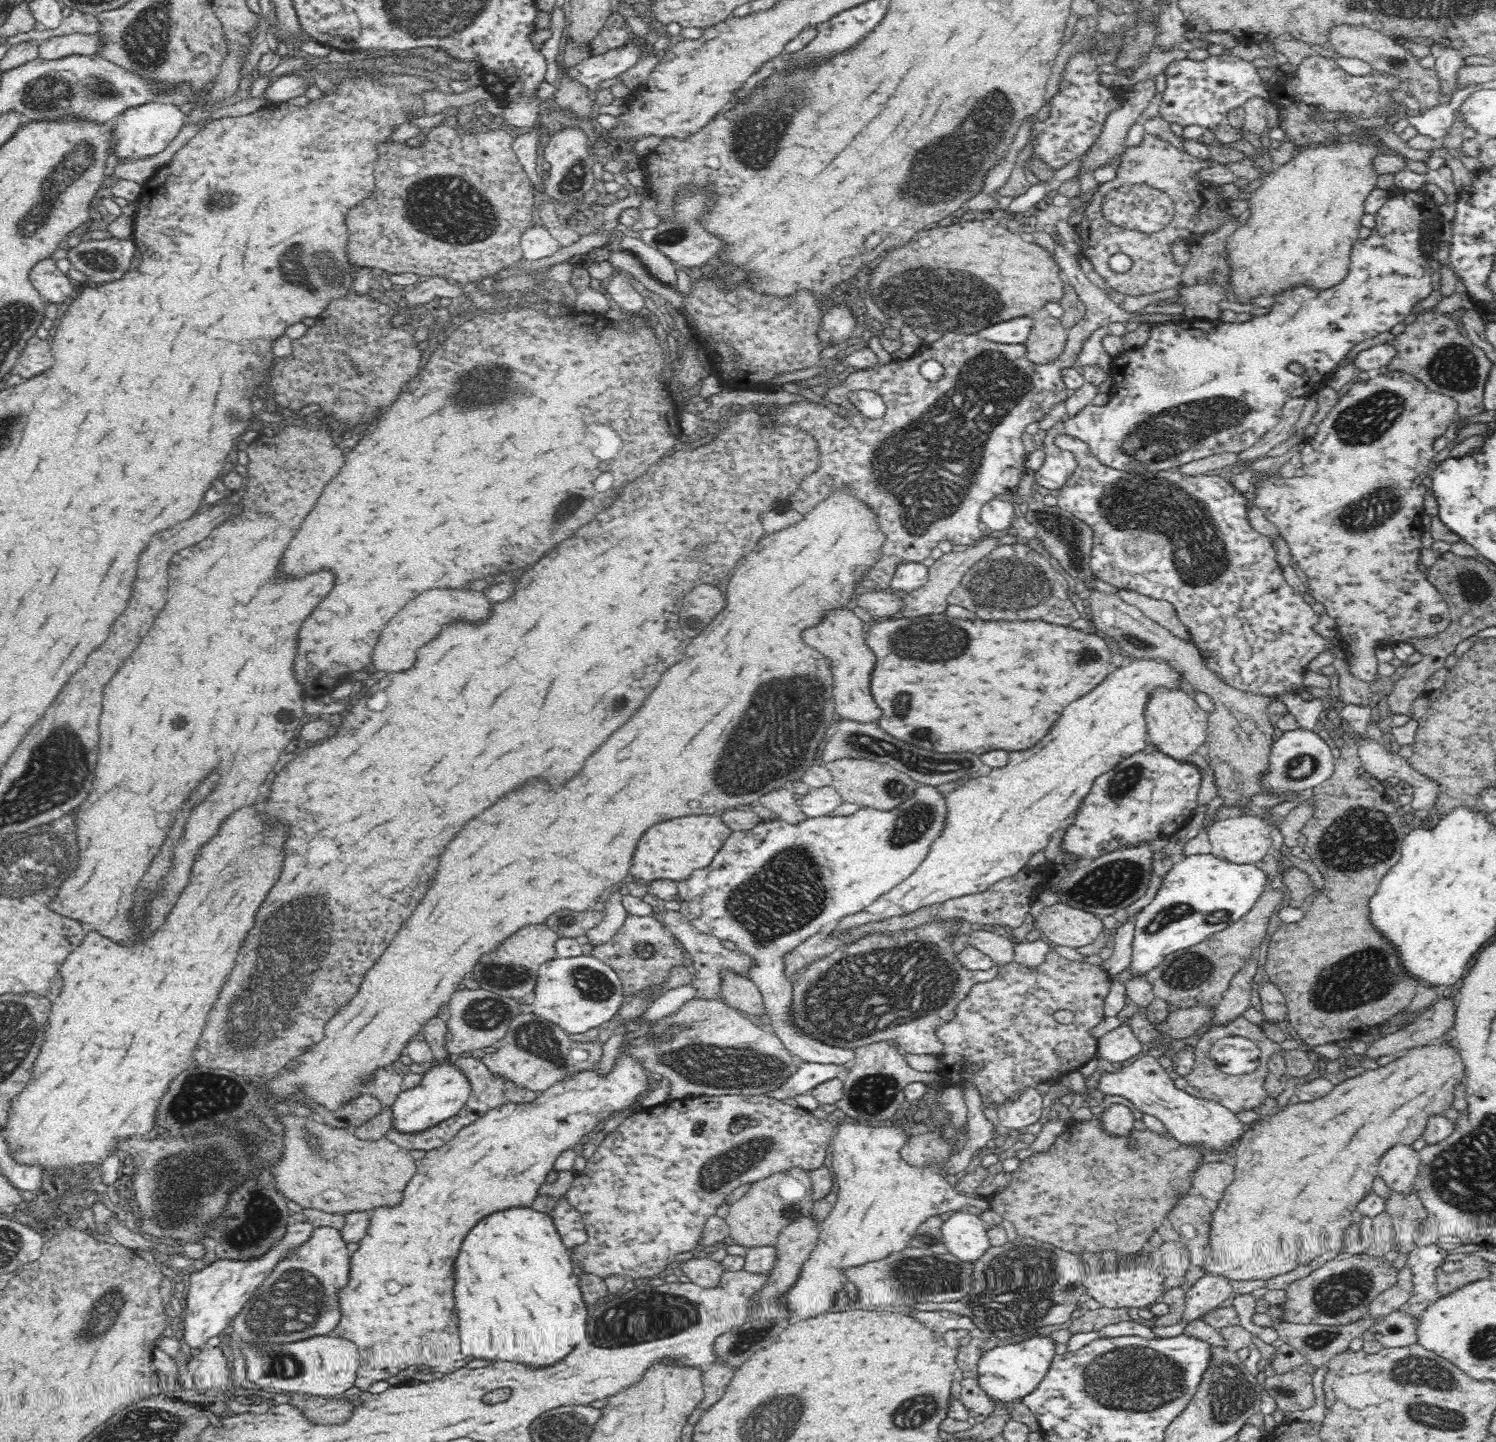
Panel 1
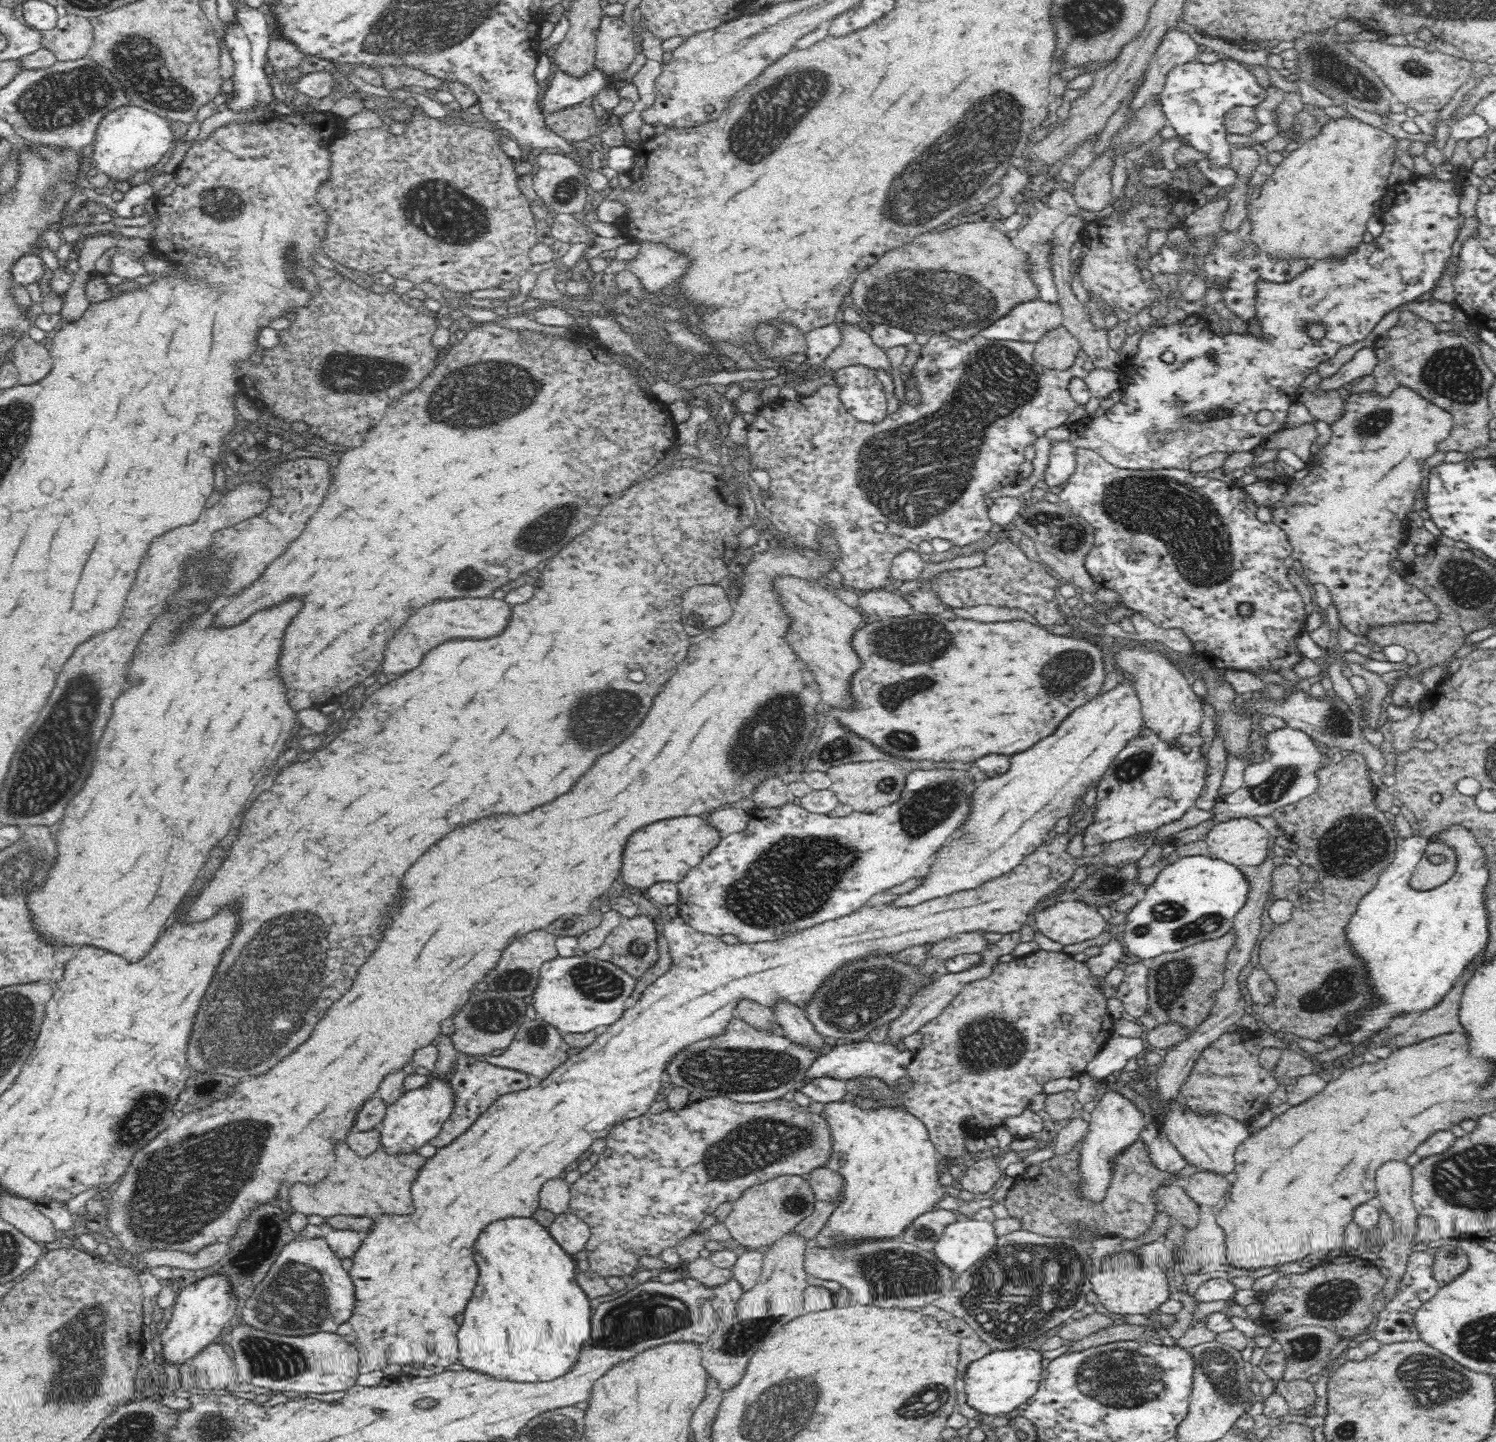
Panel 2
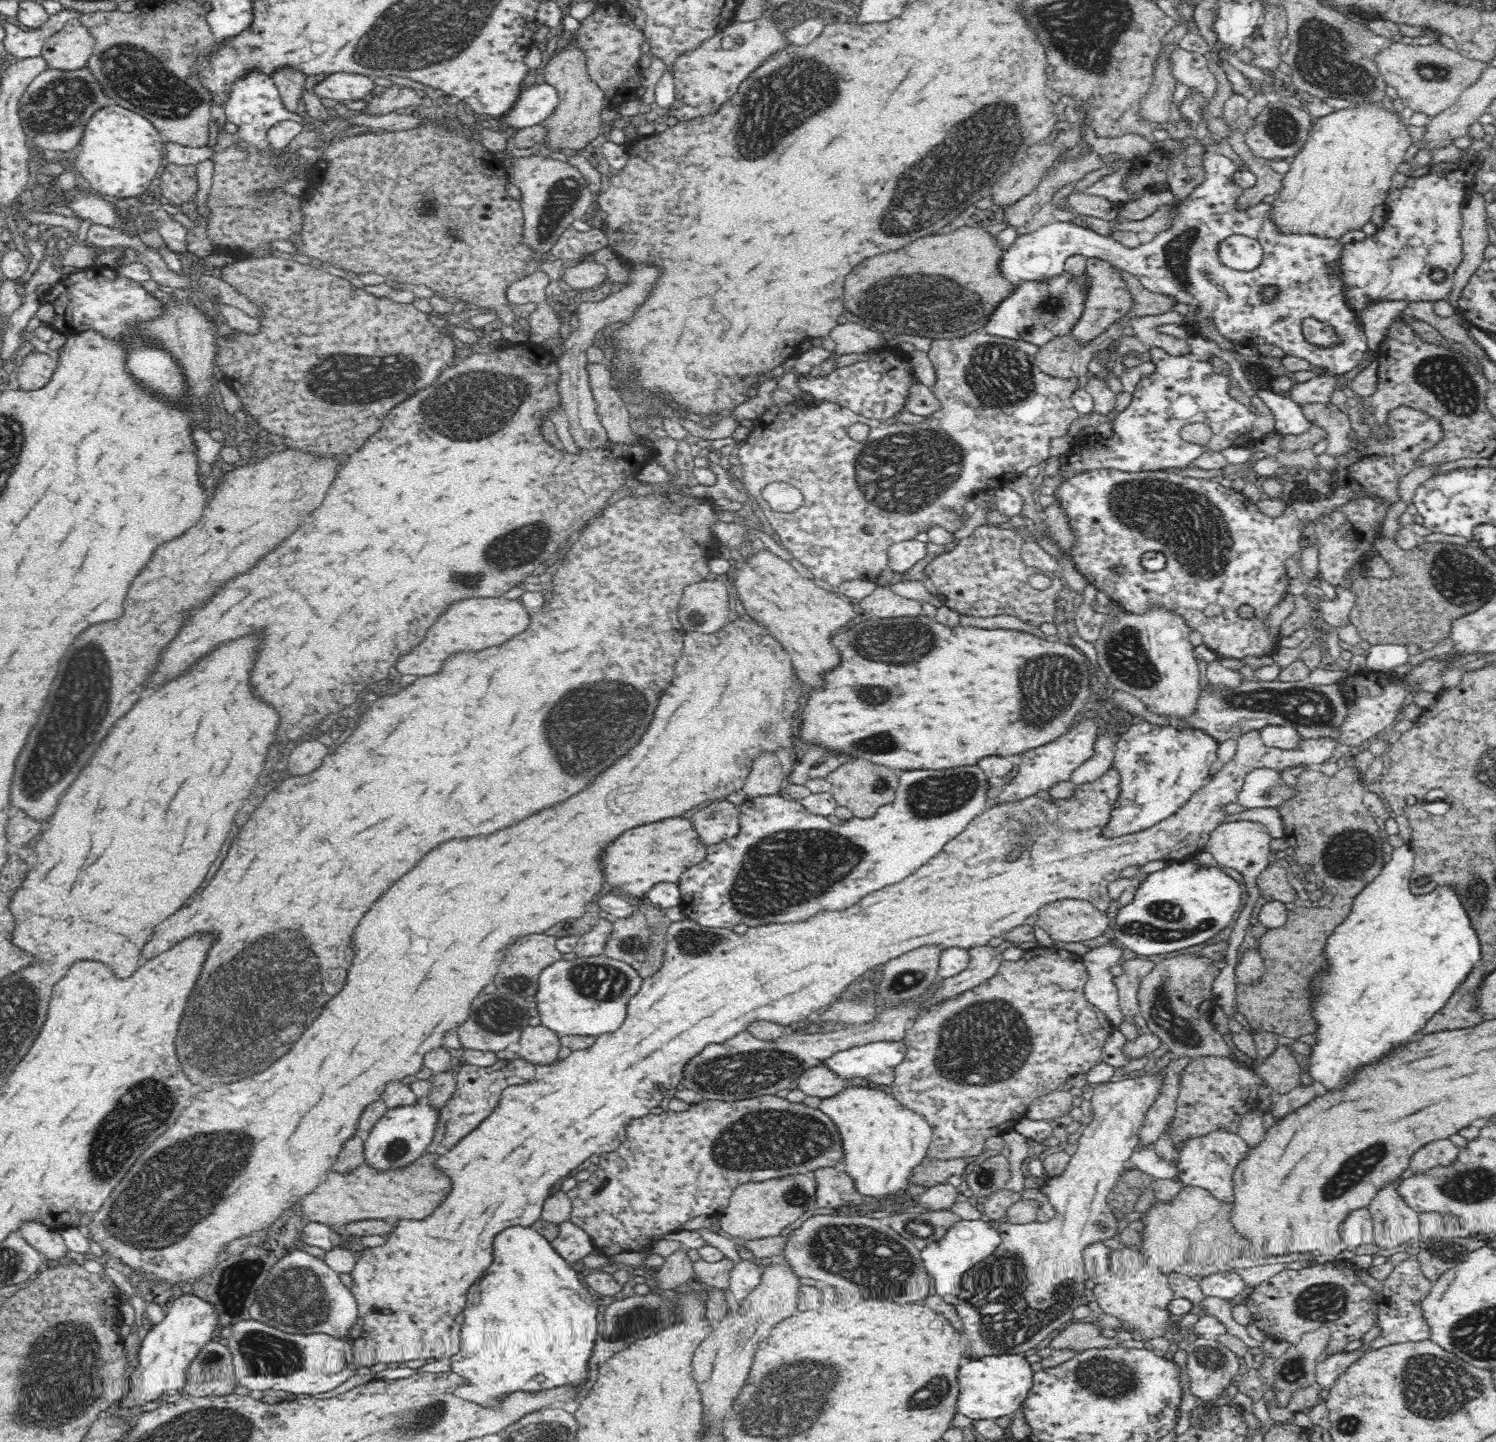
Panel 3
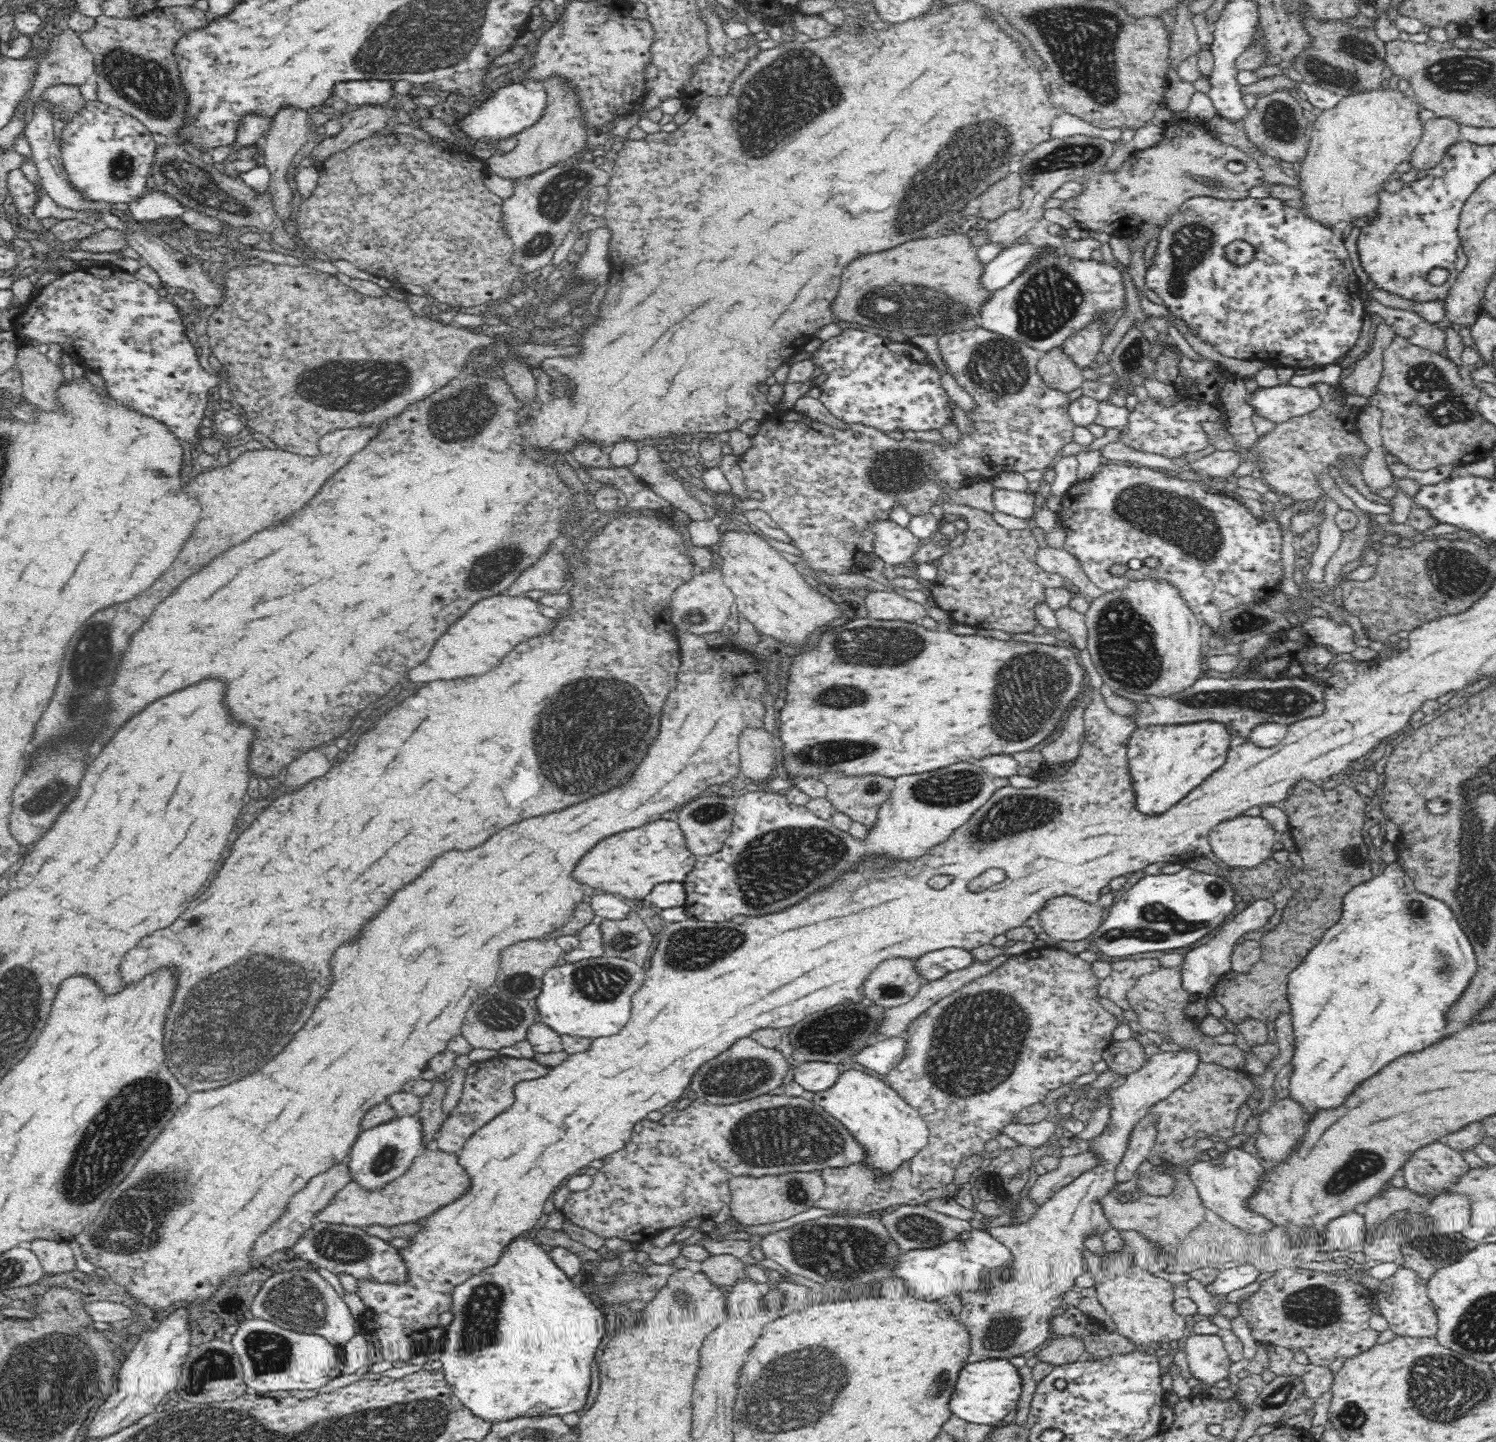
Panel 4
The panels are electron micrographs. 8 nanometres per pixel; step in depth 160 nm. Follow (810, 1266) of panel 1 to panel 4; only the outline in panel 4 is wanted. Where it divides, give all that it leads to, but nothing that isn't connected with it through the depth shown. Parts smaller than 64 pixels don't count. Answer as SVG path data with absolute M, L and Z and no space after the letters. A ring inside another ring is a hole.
M857 1069L846 1070L840 1074L840 1078L834 1086L824 1092L816 1092L813 1096L813 1101L834 1118L837 1118L846 1127L854 1141L862 1148L864 1158L860 1164L866 1169L870 1169L876 1180L879 1180L879 1183L882 1179L886 1179L900 1170L905 1163L909 1163L929 1142L930 1129L924 1117L914 1107L906 1104L885 1081L863 1071Z

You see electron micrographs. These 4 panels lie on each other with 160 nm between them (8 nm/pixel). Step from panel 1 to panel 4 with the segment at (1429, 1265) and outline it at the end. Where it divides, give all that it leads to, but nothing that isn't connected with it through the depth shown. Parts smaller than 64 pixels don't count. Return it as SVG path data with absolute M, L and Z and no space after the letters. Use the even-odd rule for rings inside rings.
M1399 1264L1392 1276L1380 1282L1379 1289L1374 1292L1373 1308L1387 1320L1389 1329L1397 1336L1430 1338L1437 1333L1434 1307L1427 1297L1427 1280L1406 1266Z

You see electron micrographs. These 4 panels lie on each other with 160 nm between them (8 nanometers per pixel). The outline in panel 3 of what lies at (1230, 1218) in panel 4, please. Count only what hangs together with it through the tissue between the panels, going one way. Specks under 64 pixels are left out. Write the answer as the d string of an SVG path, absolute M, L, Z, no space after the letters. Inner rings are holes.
M1228 1129L1213 1130L1206 1136L1196 1136L1188 1138L1182 1142L1182 1146L1176 1149L1178 1153L1179 1169L1178 1178L1182 1184L1190 1186L1200 1186L1208 1189L1216 1199L1224 1203L1225 1208L1232 1206L1234 1202L1233 1174L1238 1161L1242 1160L1250 1146L1239 1136L1238 1132L1228 1131Z

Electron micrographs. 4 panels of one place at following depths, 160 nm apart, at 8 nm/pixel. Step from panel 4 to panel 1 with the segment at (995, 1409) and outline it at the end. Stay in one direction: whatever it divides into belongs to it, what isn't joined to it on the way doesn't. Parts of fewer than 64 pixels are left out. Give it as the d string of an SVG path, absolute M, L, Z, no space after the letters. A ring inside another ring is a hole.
M1041 1333L1015 1344L1000 1344L984 1352L978 1360L980 1385L986 1389L988 1395L994 1397L994 1401L1009 1404L1014 1399L1026 1396L1039 1385L1056 1355L1054 1338Z

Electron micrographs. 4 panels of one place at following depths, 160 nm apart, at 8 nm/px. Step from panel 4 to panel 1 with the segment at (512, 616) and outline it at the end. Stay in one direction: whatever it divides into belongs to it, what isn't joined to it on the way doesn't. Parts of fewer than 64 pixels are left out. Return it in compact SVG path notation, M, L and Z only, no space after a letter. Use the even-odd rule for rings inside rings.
M434 588L418 594L414 600L410 600L394 620L382 628L378 644L372 650L372 664L378 670L386 672L402 672L414 664L414 654L420 646L434 640L440 634L440 628L448 624L450 620L466 618L466 620L480 620L486 618L492 605L488 602L483 592L476 590L452 590L452 588Z

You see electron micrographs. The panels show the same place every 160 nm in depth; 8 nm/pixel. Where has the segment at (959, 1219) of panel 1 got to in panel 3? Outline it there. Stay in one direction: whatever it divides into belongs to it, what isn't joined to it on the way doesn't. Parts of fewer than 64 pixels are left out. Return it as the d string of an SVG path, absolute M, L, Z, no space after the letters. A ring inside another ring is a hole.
M985 1218L979 1220L961 1220L948 1230L944 1237L925 1246L922 1250L922 1259L926 1263L928 1274L933 1279L935 1294L956 1295L961 1287L964 1273L974 1265L980 1264L986 1256L990 1256L1000 1244L1001 1236L994 1223Z

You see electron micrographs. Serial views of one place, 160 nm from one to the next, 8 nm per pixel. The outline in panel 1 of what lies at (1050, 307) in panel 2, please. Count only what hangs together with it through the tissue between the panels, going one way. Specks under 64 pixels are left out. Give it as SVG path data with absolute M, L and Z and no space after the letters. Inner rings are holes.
M1021 317L998 324L991 324L976 333L984 340L989 340L994 343L1024 345L1033 323L1033 318Z

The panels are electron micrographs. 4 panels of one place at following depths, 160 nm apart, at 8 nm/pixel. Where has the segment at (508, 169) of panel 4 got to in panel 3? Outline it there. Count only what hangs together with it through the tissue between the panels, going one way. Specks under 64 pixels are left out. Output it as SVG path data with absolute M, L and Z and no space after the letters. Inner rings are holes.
M574 32L574 36L570 36L570 40L567 41L567 44L562 49L554 54L551 53L550 60L546 68L544 68L544 82L554 85L558 89L558 97L560 97L560 104L557 111L544 122L548 134L546 134L546 138L544 138L542 144L548 146L550 151L553 148L562 148L564 151L581 151L598 136L598 130L604 125L602 112L606 107L605 96L602 89L590 77L587 64L588 57L582 51L577 32Z

